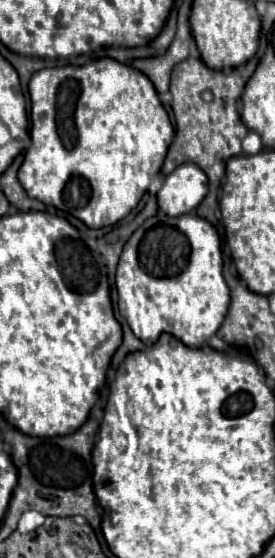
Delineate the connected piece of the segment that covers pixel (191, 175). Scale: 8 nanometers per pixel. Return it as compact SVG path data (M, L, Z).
M190 162L178 166L172 174L164 178L164 184L158 192L158 206L162 212L180 216L196 208L208 192L208 178Z

